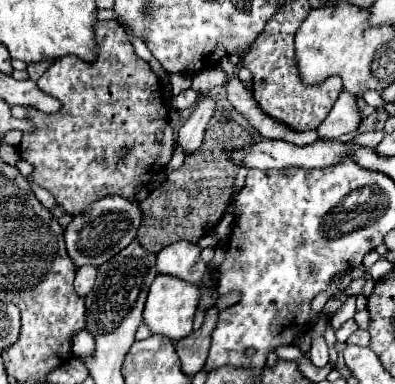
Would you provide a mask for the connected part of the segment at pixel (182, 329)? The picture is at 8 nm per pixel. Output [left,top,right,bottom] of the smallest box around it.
[144,246,226,340]

